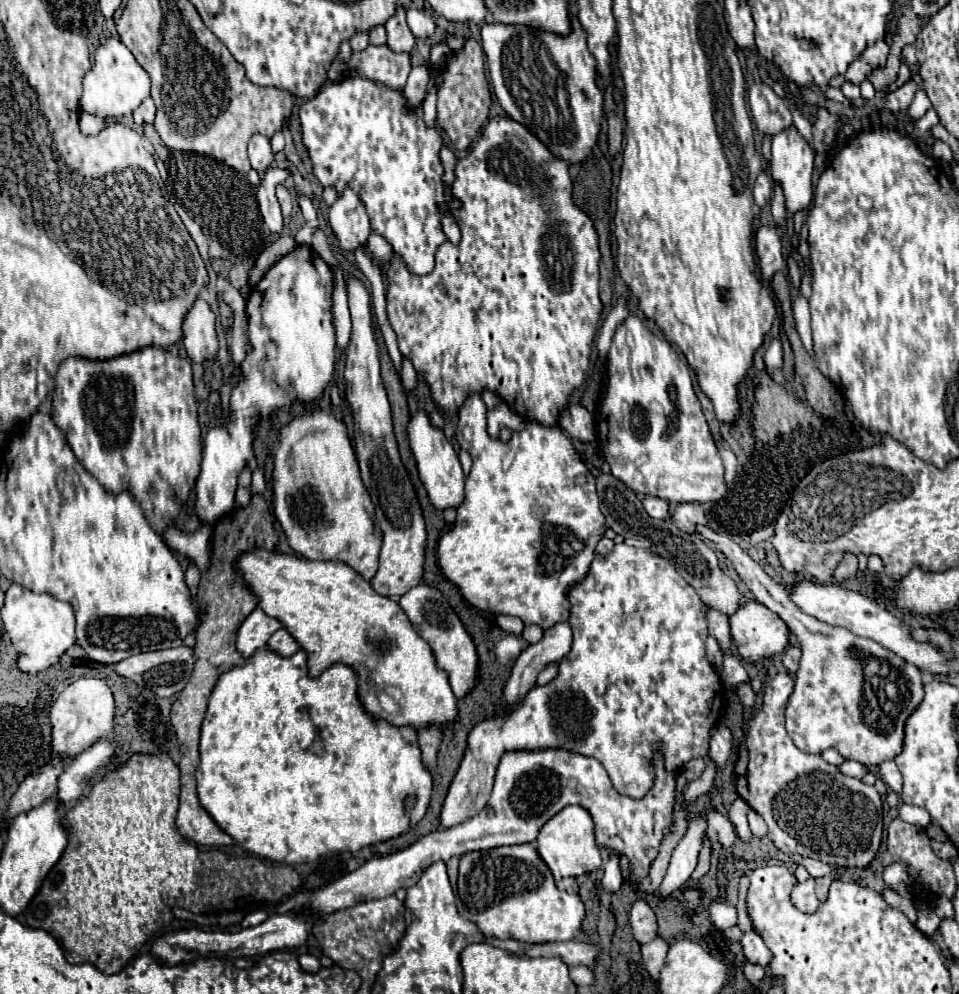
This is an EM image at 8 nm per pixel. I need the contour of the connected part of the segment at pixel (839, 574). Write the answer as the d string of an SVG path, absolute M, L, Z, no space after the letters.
M843 554L843 560L841 560L841 564L837 566L837 572L835 572L835 578L837 580L845 580L845 578L849 578L849 576L855 576L857 574L857 556L853 556L853 554Z

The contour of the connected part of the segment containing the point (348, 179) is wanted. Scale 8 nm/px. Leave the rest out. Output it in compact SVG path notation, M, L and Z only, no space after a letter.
M345 76L339 82L325 82L321 90L305 100L299 108L301 120L301 142L309 158L315 178L323 186L331 186L341 194L347 186L355 190L359 200L365 204L371 218L371 230L383 236L401 262L411 274L429 274L435 266L435 252L447 240L441 228L443 214L451 214L461 208L461 202L447 194L447 184L443 182L443 166L439 158L441 132L437 126L427 126L423 120L423 106L407 108L403 90L389 88L381 82Z

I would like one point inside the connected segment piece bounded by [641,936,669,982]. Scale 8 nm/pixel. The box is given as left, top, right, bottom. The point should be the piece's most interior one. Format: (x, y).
(654, 953)

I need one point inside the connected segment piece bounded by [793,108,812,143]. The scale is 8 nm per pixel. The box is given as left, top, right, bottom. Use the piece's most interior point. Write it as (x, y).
(803, 125)

